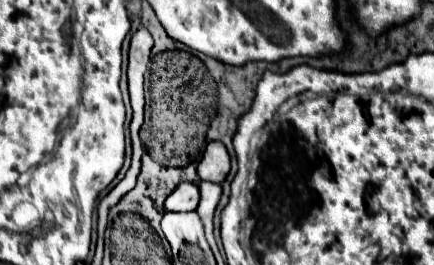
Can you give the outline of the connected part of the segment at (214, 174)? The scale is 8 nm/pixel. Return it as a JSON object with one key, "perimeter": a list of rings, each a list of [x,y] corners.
{"perimeter":[[[210,141],[198,165],[198,179],[222,183],[230,173],[230,153],[220,141]]]}

